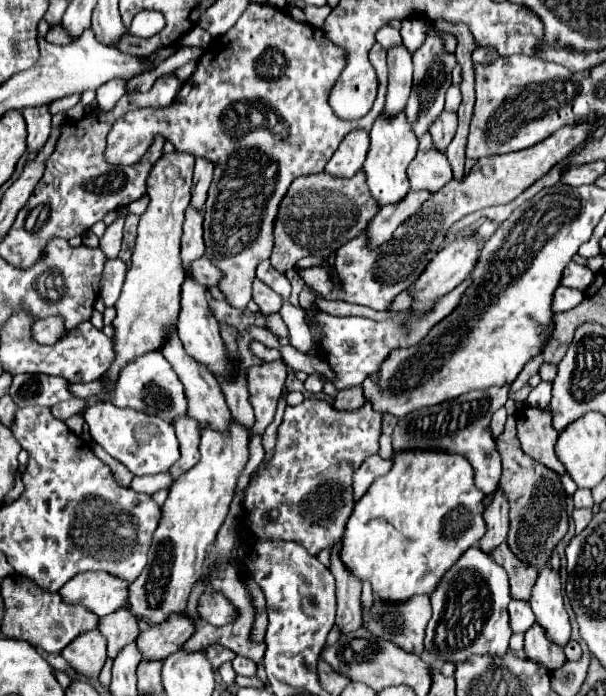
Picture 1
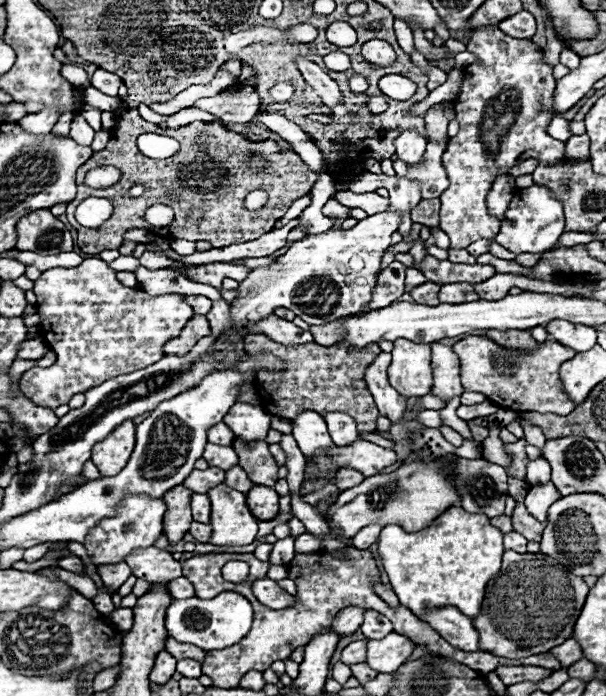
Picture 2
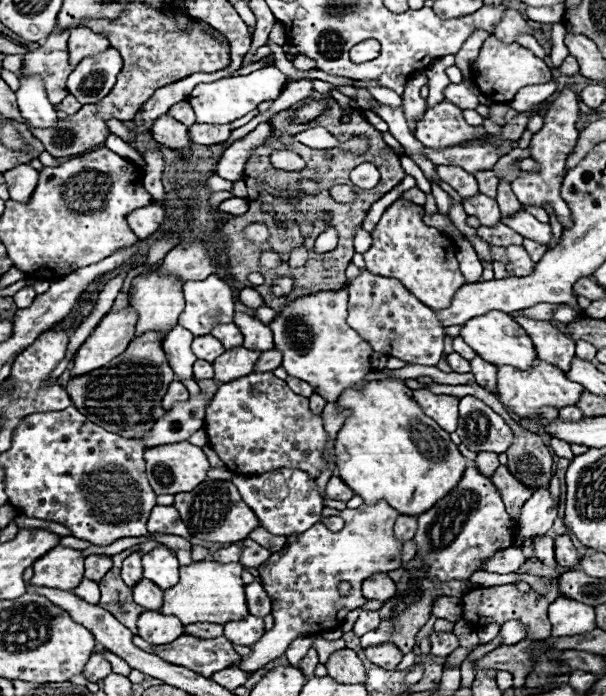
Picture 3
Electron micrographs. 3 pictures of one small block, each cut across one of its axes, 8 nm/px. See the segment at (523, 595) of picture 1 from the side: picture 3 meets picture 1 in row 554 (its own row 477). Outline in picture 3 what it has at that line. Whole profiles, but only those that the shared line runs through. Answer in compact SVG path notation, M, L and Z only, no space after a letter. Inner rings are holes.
M498 466L498 472L494 472L492 476L494 486L498 488L498 492L502 494L502 500L506 504L508 514L518 520L518 512L522 508L522 504L532 496L532 488L526 488L522 482L514 480L514 476L510 476L506 466Z

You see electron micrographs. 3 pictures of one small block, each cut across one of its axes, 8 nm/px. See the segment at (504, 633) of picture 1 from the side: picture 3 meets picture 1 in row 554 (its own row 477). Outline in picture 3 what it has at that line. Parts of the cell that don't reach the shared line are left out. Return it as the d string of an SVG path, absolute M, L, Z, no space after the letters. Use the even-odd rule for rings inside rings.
M468 464L454 492L438 500L430 512L418 516L418 532L414 542L418 546L418 554L424 558L428 576L448 582L468 580L490 556L512 544L512 534L514 520L506 514L500 492L494 488L488 476L480 476L478 468Z

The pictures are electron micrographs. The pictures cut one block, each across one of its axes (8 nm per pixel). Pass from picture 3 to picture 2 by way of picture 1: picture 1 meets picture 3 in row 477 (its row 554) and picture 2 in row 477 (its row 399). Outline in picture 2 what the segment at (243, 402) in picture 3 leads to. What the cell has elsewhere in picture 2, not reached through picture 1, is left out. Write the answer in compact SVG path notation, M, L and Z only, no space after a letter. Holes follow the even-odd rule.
M358 438L350 446L336 446L330 452L318 452L318 456L308 458L310 466L306 468L306 476L308 478L324 476L326 470L330 470L332 466L336 468L352 466L352 468L358 468L364 476L374 476L382 468L392 466L394 462L396 462L394 450L388 450L388 448L382 448L378 444Z

